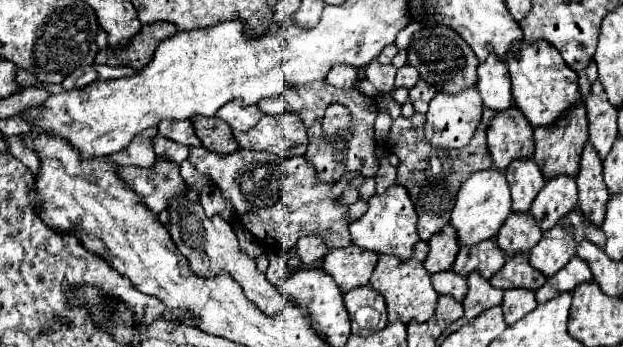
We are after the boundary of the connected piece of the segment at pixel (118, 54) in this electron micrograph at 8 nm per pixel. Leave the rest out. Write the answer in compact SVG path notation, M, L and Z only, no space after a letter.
M151 23L151 25L143 25L143 29L121 49L111 51L111 49L103 49L97 53L95 57L95 65L127 65L133 69L143 69L145 65L151 63L153 53L157 49L157 45L175 35L177 27L173 23Z

